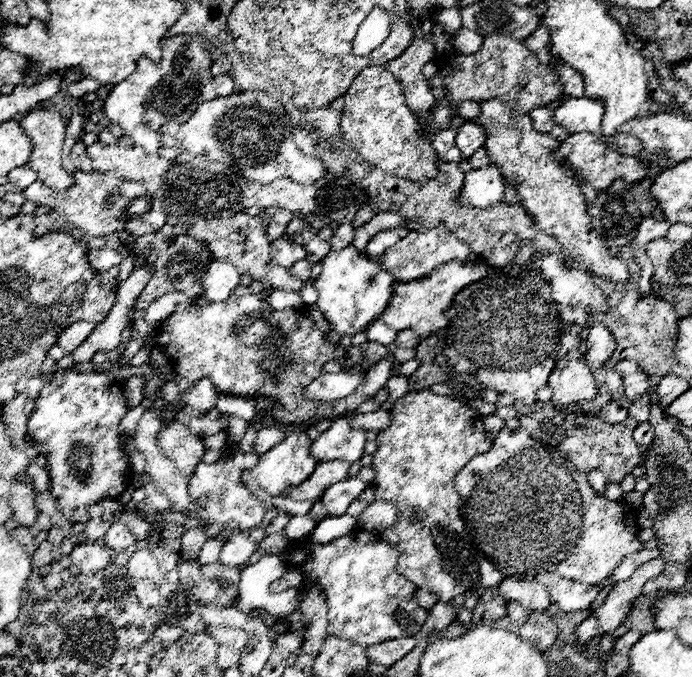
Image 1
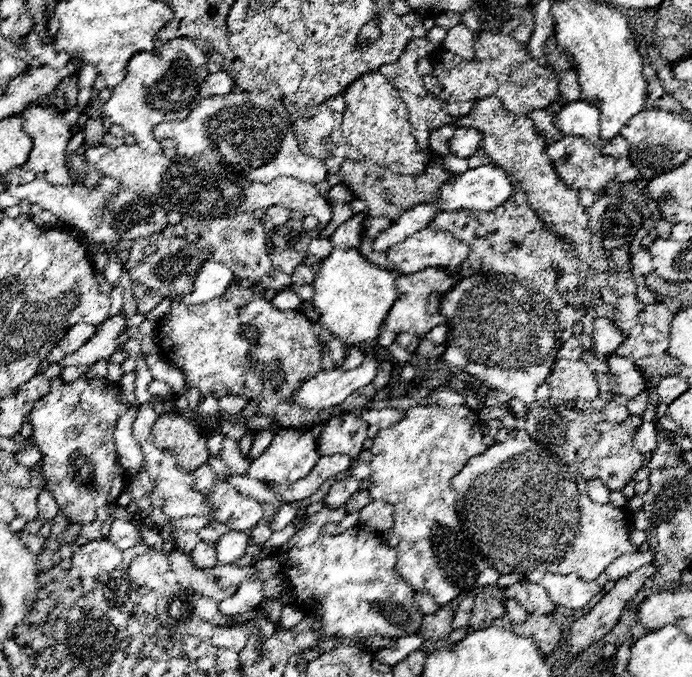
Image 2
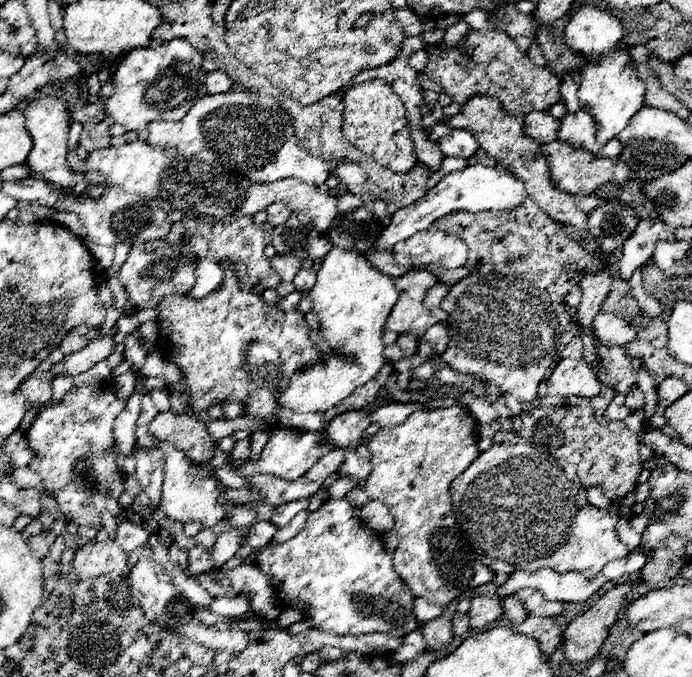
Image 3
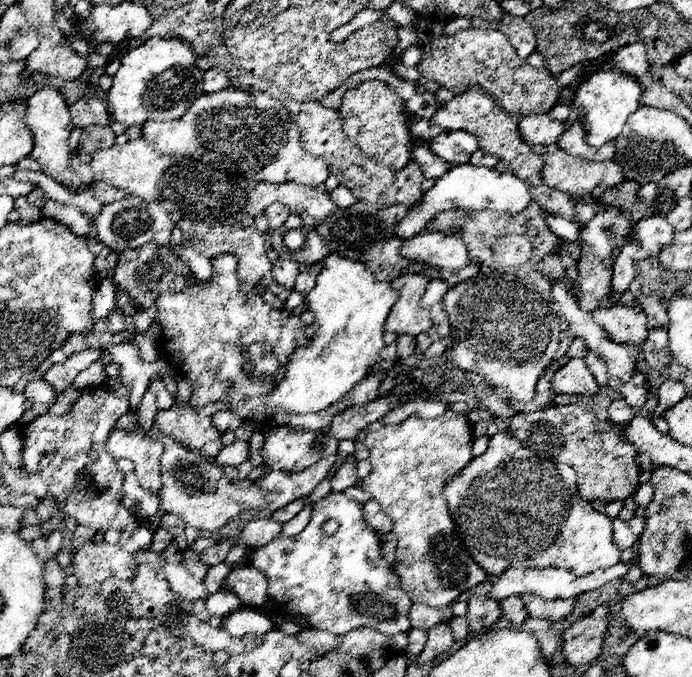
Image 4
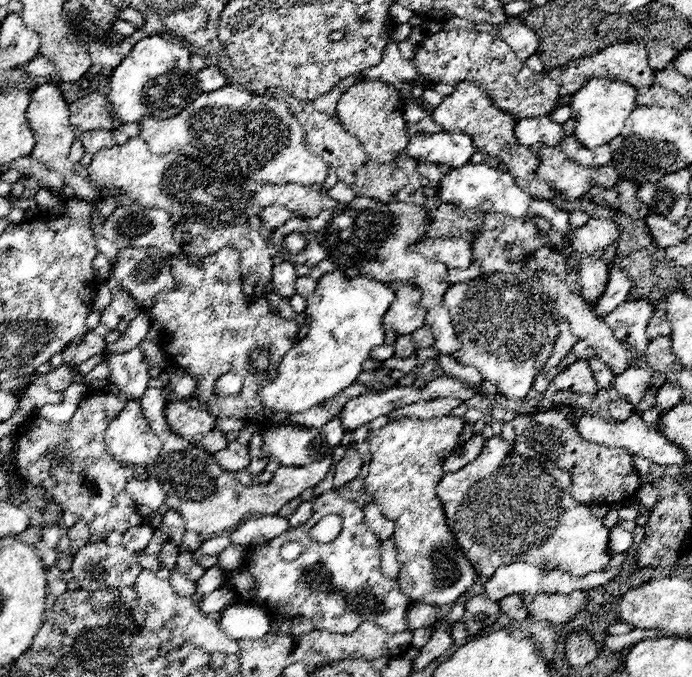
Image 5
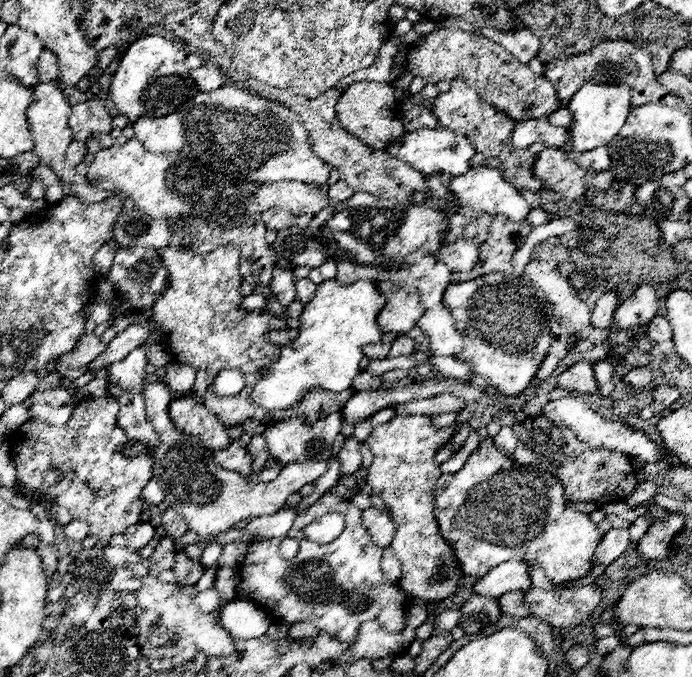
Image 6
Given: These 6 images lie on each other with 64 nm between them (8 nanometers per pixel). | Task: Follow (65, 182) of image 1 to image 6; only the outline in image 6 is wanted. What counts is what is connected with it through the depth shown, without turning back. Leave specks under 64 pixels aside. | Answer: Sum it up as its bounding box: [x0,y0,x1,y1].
[28,80,74,182]

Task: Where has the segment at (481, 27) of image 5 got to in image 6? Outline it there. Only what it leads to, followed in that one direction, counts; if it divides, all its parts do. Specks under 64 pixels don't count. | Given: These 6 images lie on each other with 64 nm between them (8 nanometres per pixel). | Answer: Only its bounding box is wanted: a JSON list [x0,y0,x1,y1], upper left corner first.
[478,28,540,64]

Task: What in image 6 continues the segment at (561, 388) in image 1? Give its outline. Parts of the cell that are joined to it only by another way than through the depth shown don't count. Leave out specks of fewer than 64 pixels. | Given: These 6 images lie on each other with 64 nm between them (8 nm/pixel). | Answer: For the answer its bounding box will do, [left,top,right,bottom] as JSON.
[558,362,598,394]

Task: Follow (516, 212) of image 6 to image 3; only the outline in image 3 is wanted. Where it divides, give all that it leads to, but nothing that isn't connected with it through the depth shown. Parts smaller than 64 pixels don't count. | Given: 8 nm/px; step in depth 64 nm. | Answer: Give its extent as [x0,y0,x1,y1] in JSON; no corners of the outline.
[376,164,528,250]

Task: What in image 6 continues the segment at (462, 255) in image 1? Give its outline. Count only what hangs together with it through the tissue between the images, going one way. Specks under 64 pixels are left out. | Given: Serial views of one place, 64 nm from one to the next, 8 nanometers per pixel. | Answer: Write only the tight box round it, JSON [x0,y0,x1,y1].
[436,240,480,272]

